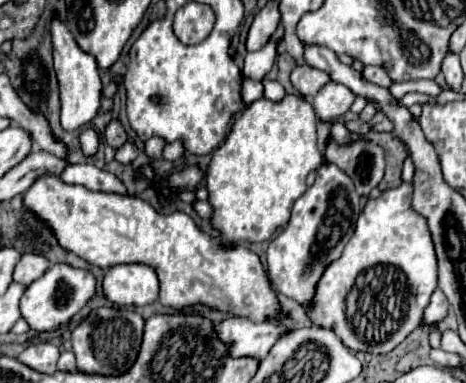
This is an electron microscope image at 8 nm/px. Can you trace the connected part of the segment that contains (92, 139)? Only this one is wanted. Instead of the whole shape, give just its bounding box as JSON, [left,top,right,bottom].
[80,130,98,156]

